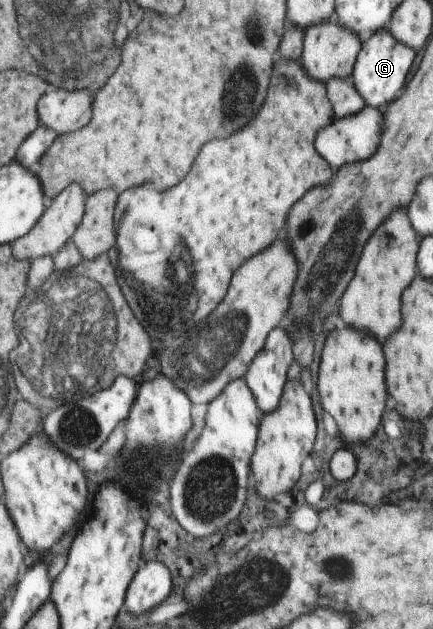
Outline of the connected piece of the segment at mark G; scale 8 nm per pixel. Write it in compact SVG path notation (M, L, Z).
M386 28L378 30L377 33L362 42L349 78L353 88L357 90L357 94L363 98L365 106L381 108L385 102L391 102L397 96L401 86L405 84L413 56L415 56L413 50L405 48L403 42L398 42Z

